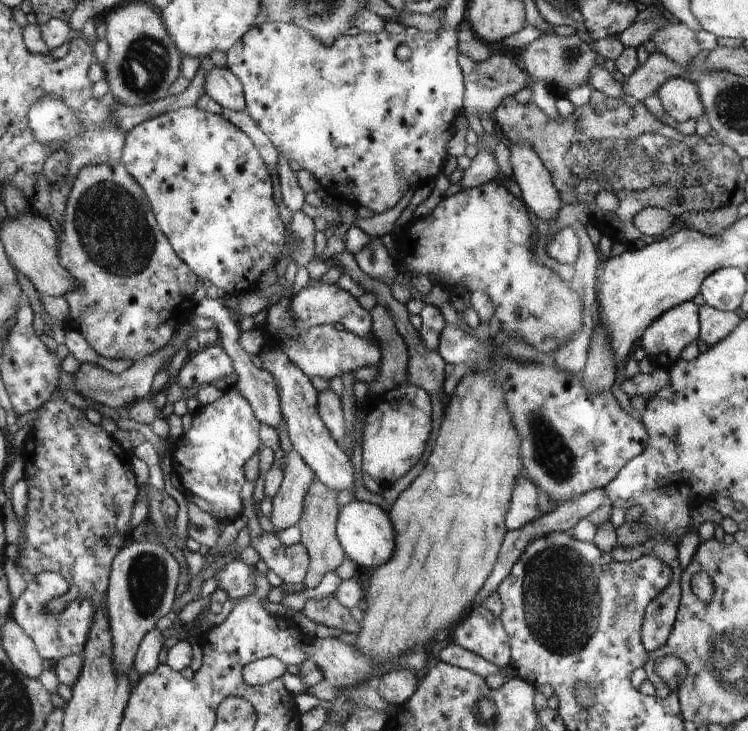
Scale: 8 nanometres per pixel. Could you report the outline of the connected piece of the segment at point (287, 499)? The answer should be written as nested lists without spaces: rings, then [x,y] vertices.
[[[294,448],[288,452],[285,460],[283,480],[274,496],[270,516],[270,521],[279,533],[297,526],[304,509],[306,492],[310,484],[317,479]]]

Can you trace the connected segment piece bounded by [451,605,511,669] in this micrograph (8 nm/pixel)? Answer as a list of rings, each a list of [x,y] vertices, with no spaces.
[[[479,605],[473,614],[466,616],[451,635],[453,644],[478,654],[486,662],[500,669],[510,664],[511,647],[509,636],[501,618]]]

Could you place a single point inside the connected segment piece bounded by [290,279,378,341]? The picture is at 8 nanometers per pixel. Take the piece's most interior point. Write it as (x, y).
(319, 303)

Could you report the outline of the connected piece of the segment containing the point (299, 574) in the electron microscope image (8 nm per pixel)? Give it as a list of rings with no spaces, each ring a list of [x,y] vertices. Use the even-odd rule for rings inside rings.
[[[265,533],[262,538],[260,536],[251,538],[250,544],[258,552],[260,559],[268,565],[268,569],[278,575],[284,584],[305,582],[309,571],[309,553],[301,543],[294,544],[294,546],[282,546],[276,535]]]

